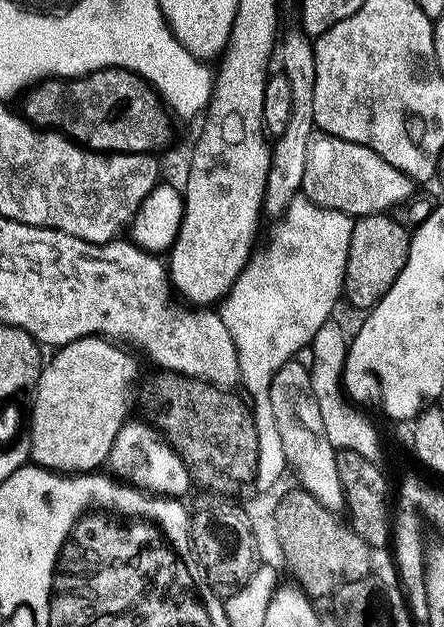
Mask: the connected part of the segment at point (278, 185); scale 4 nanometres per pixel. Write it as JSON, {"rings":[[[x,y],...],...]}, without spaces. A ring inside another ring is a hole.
{"rings":[[[297,30],[285,35],[280,50],[280,58],[284,60],[284,75],[290,82],[291,94],[294,101],[294,113],[290,118],[289,127],[273,145],[270,178],[267,179],[267,190],[264,195],[265,217],[279,219],[303,191],[306,158],[309,157],[309,142],[317,131],[314,118],[314,89],[317,85],[317,60],[315,45],[311,37]]]}

